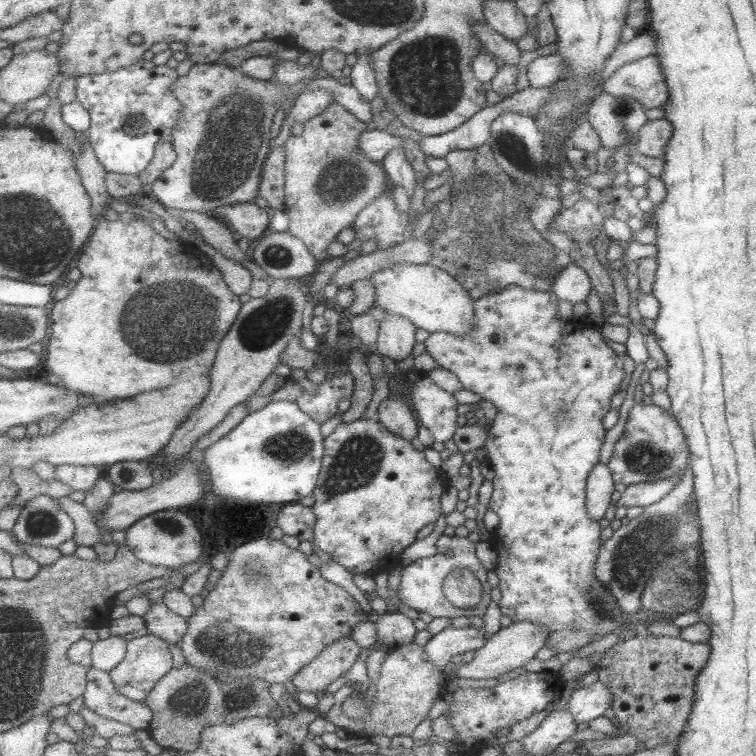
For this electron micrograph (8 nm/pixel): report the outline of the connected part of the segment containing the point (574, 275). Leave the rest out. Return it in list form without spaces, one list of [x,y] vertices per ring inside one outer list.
[[[572,263],[556,279],[554,293],[562,302],[566,301],[575,305],[576,303],[586,302],[593,288],[588,274]]]

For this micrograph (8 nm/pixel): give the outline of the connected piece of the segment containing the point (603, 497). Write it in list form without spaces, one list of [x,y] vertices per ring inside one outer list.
[[[597,464],[588,475],[586,485],[586,504],[590,518],[600,520],[610,506],[610,496],[614,490],[615,480],[612,478],[609,466]]]

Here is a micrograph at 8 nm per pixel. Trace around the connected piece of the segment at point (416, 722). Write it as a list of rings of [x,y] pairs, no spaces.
[[[410,644],[393,647],[383,666],[381,679],[377,689],[375,703],[371,706],[370,714],[356,719],[344,712],[344,699],[349,689],[338,691],[333,697],[334,704],[323,717],[336,724],[337,727],[349,728],[351,731],[363,733],[373,730],[375,735],[384,735],[390,738],[396,736],[412,736],[416,728],[426,720],[432,712],[436,700],[442,696],[445,688],[440,689],[443,669],[427,659],[427,648],[424,645]]]

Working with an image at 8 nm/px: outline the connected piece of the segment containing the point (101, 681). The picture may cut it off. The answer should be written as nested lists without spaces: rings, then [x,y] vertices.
[[[94,666],[89,672],[86,705],[97,714],[131,725],[137,730],[150,730],[155,712],[145,702],[132,700],[116,688],[111,672]]]

